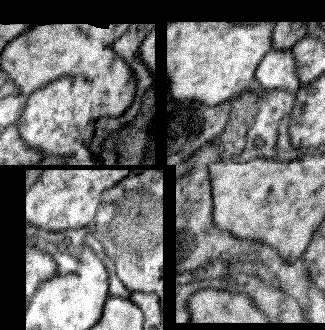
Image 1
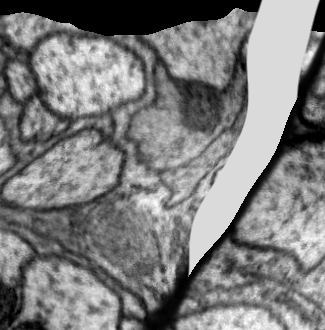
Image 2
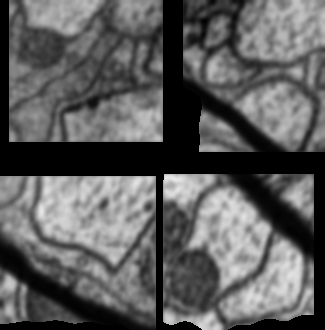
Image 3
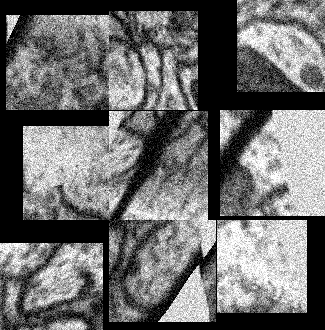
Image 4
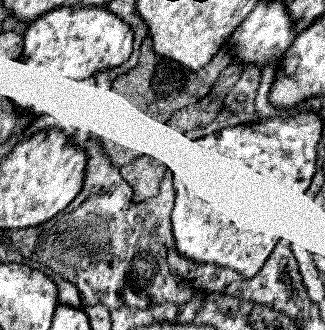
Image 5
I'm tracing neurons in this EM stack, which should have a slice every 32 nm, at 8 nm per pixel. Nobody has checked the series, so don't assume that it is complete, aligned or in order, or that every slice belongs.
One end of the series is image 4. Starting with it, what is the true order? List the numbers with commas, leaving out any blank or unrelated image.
4, 3, 5, 2, 1

